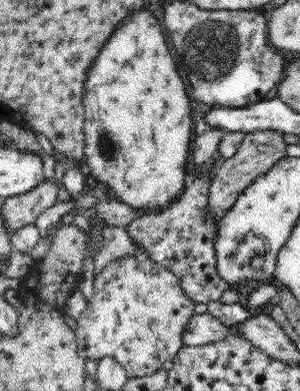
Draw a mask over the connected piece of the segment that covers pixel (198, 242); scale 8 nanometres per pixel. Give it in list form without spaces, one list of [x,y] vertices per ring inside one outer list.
[[[207,178],[195,182],[190,182],[182,192],[180,199],[174,202],[170,207],[160,213],[151,212],[131,220],[124,228],[135,247],[139,249],[138,257],[149,258],[158,265],[169,269],[178,276],[179,284],[185,293],[187,299],[194,303],[209,304],[215,302],[221,297],[221,294],[228,290],[227,282],[217,276],[215,269],[215,255],[213,254],[213,238],[217,234],[217,224],[211,219],[205,219],[205,206],[207,206],[207,194],[209,194],[210,181]]]

